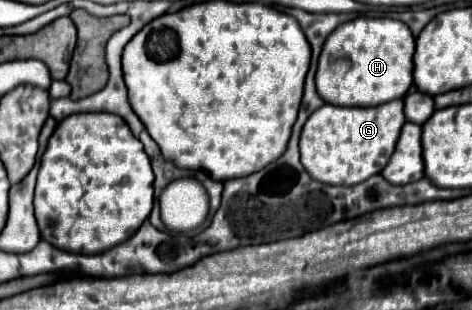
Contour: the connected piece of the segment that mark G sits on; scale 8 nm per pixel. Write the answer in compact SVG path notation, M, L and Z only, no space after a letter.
M388 101L376 107L336 107L322 105L316 109L300 137L302 165L312 179L328 185L356 185L378 175L390 161L400 129L406 123L404 101Z

